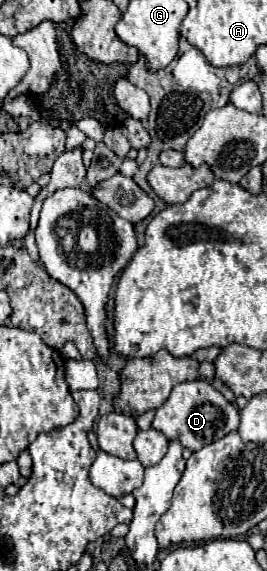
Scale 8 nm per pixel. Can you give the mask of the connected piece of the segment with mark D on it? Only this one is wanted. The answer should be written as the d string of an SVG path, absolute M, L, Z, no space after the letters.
M194 380L194 382L182 382L172 388L172 394L168 400L156 410L156 418L152 422L152 428L160 430L168 440L178 440L182 448L188 450L200 450L202 446L210 444L214 436L220 430L220 438L238 430L240 412L234 404L230 404L214 386L210 386L206 380Z

